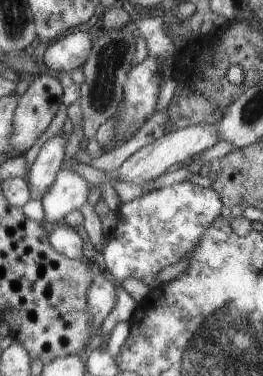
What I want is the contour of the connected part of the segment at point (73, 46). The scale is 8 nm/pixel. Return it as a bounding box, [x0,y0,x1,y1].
[43,32,91,72]

